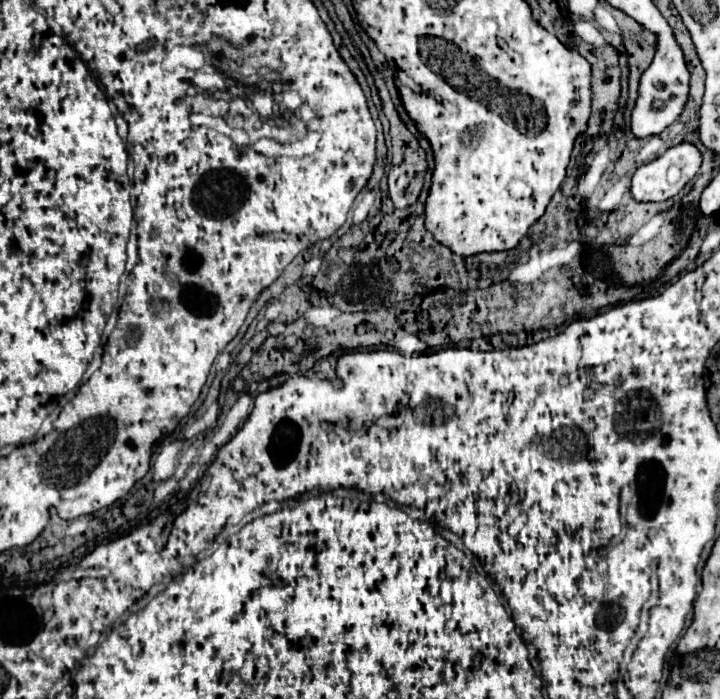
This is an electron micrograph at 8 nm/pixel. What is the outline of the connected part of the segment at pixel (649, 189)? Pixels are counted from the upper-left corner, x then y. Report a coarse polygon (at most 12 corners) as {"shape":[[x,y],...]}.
{"shape":[[677,144],[637,168],[637,202],[677,196],[699,172],[697,146]]}

